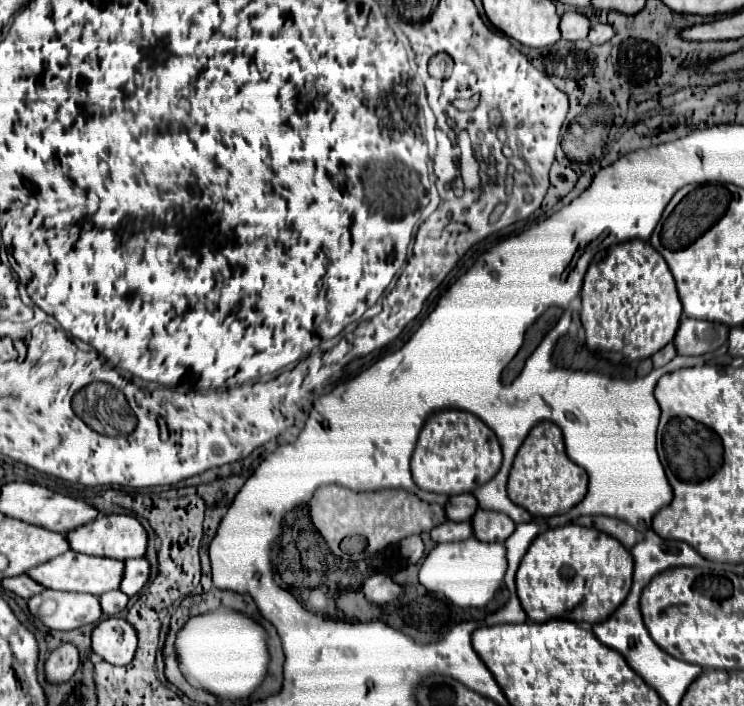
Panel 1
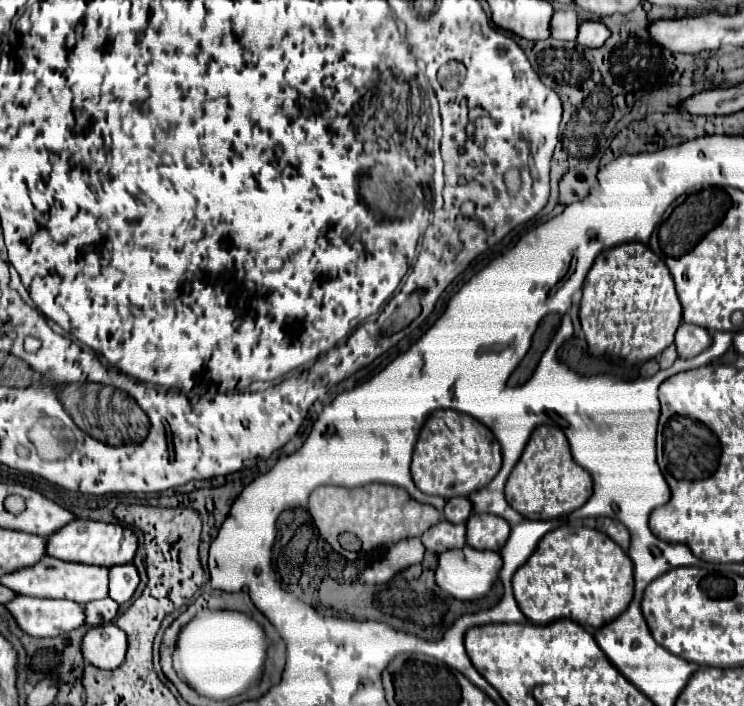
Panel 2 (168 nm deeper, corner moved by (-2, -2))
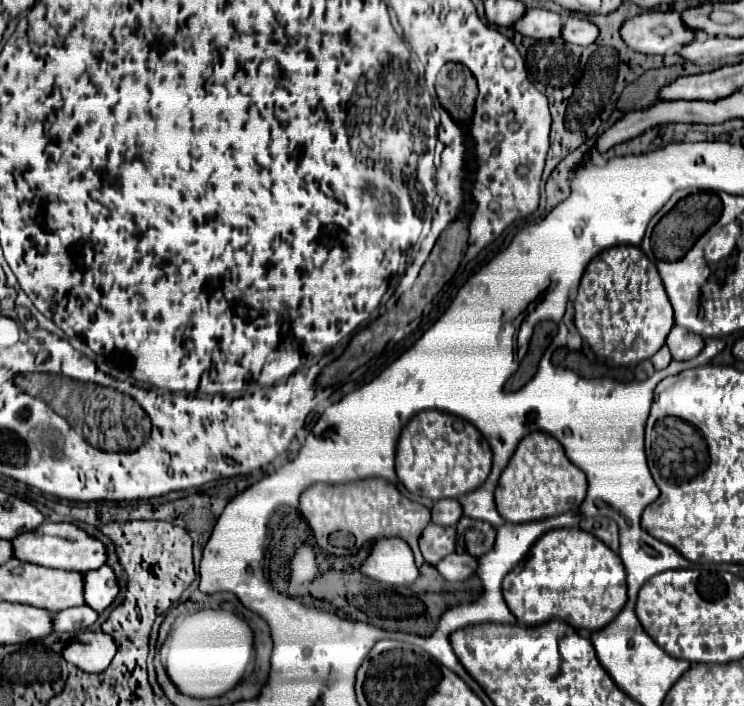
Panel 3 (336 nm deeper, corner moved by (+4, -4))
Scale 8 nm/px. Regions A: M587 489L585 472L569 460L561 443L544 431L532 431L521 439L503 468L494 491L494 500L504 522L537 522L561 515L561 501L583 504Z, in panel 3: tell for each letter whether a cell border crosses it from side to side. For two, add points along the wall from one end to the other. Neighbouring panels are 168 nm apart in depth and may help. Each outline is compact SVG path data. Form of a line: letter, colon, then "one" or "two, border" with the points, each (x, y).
A: one

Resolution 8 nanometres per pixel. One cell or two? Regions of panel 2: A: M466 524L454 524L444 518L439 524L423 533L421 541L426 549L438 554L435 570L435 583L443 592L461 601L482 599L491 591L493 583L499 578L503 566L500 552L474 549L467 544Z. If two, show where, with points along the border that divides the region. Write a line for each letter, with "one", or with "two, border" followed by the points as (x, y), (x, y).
A: two, border (466, 544), (459, 548), (449, 548), (438, 554)

